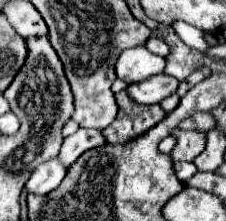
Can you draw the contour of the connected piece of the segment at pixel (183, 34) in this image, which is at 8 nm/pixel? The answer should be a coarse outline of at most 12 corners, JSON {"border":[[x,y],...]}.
{"border":[[173,23],[177,35],[205,53],[209,43],[201,31],[187,23]]}

